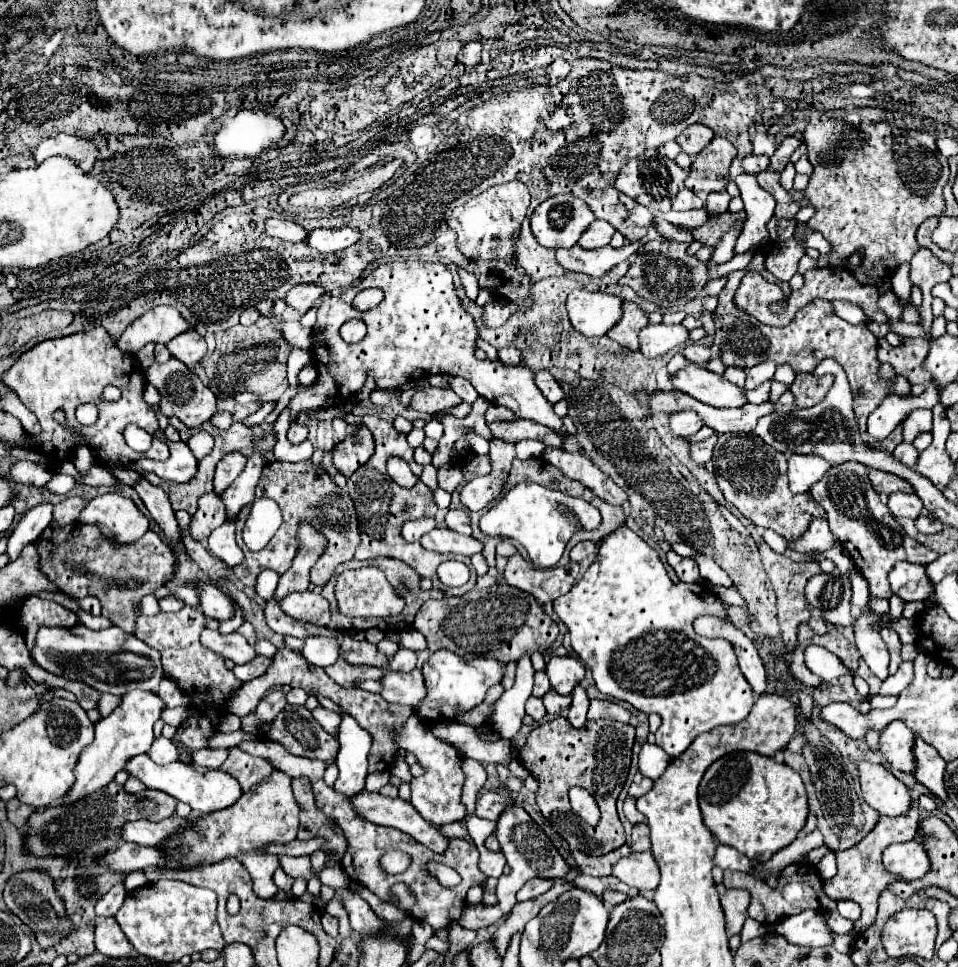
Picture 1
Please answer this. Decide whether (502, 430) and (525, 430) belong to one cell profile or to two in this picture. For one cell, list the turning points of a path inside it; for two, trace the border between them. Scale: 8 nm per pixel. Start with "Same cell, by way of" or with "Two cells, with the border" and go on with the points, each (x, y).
Same cell, by way of (513, 429)

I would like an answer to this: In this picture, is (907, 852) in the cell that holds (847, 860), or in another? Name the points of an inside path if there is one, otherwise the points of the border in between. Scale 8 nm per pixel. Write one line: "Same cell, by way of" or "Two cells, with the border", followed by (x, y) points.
Two cells, with the border (902, 881), (901, 878), (899, 878), (899, 875), (891, 874), (884, 867), (883, 852), (890, 845), (905, 843), (919, 837)

